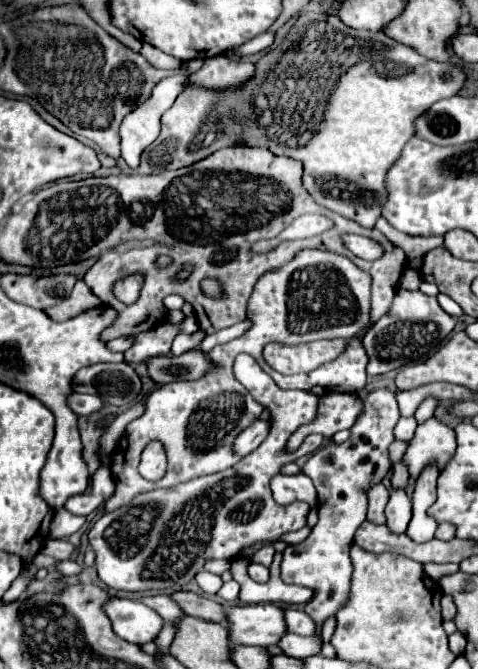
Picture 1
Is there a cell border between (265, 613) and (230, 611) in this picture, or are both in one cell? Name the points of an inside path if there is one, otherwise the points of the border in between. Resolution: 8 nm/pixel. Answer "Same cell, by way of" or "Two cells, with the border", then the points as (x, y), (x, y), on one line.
Same cell, by way of (247, 613)

